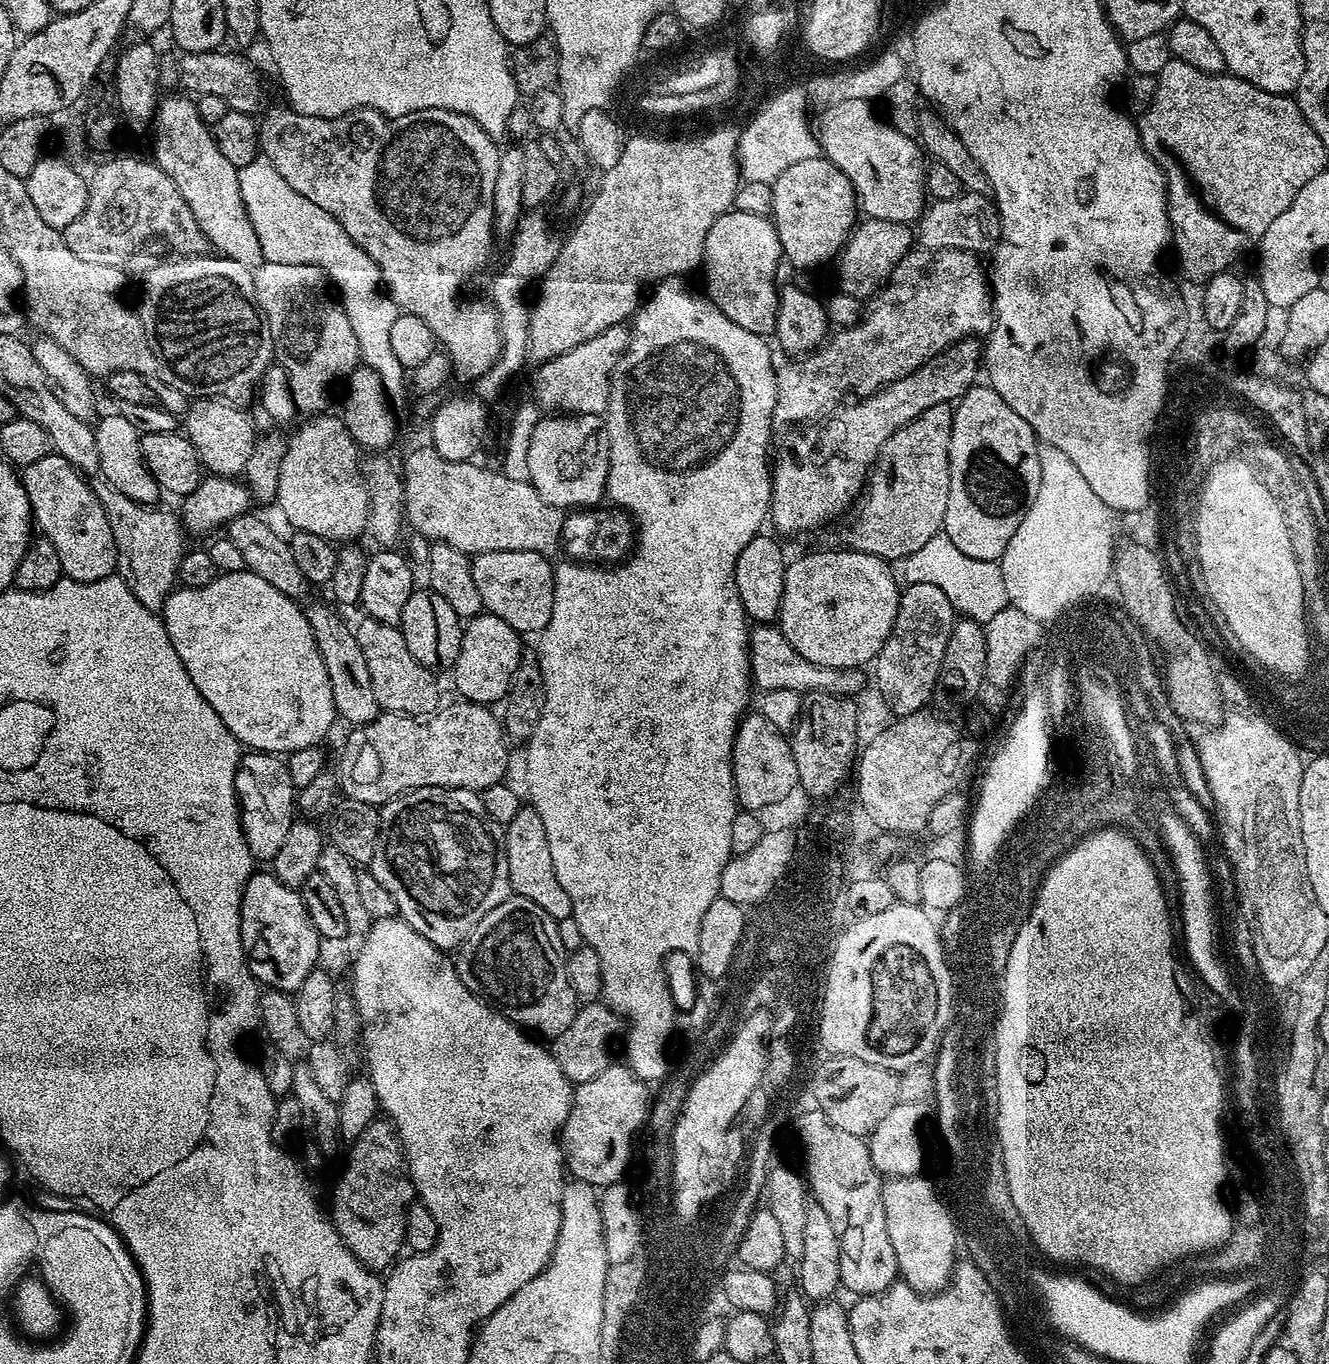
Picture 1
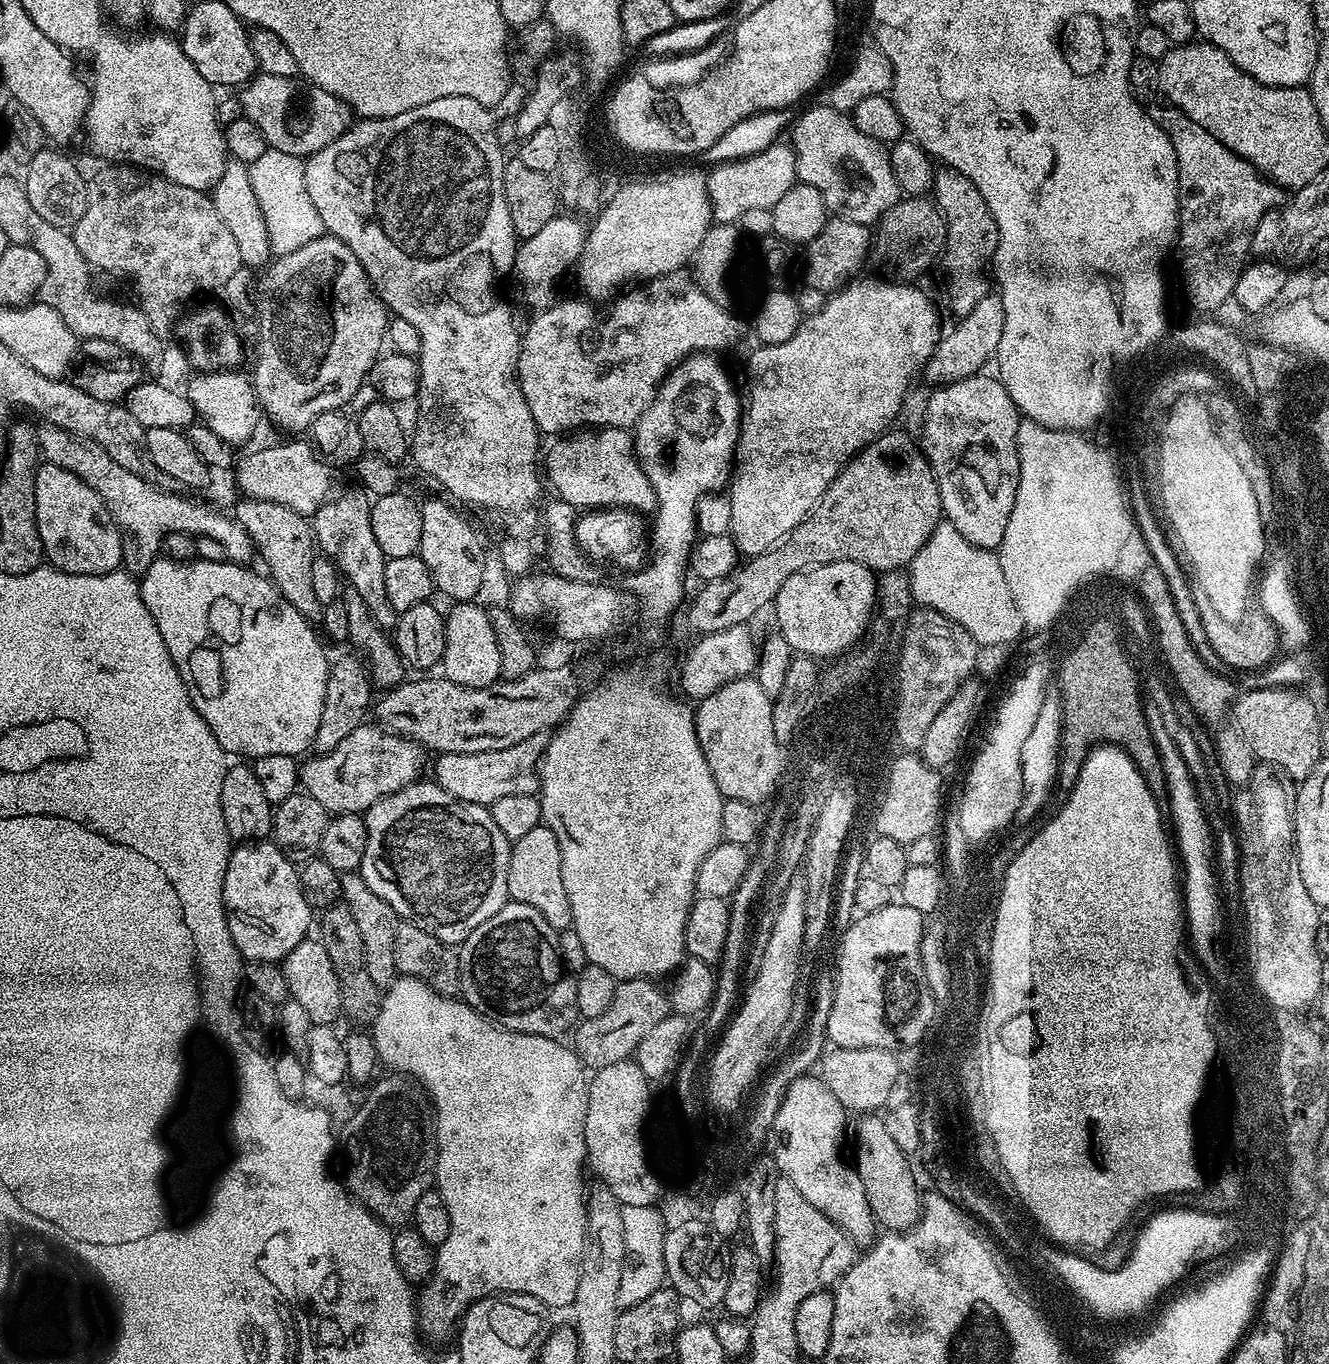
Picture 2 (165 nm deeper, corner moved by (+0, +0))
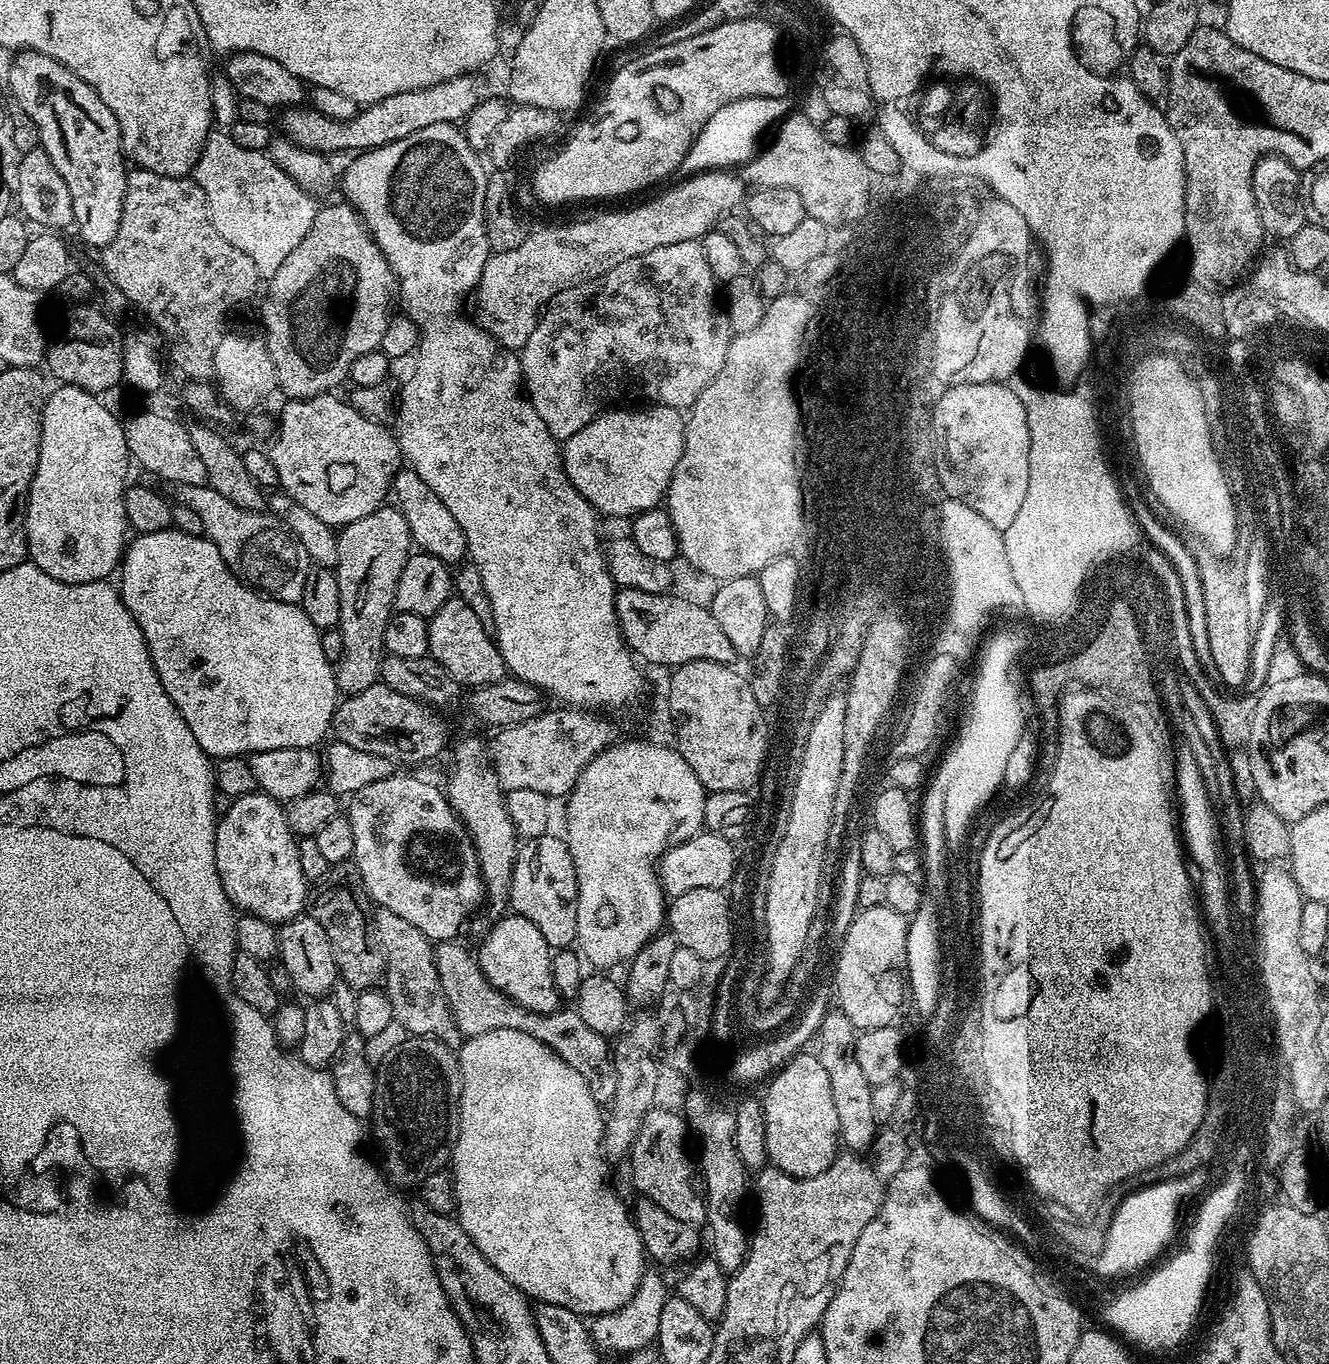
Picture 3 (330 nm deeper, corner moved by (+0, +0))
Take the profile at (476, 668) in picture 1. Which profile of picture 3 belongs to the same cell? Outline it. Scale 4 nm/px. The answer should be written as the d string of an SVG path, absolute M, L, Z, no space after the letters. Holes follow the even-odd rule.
M449 598L428 620L428 656L440 663L450 678L468 690L496 684L506 676L504 659L494 636L486 634L481 619L459 598Z

